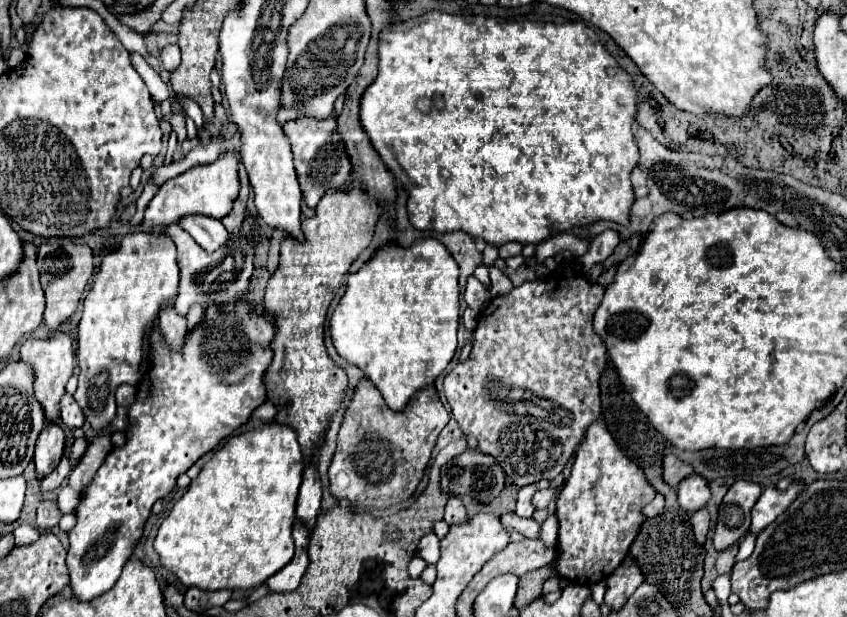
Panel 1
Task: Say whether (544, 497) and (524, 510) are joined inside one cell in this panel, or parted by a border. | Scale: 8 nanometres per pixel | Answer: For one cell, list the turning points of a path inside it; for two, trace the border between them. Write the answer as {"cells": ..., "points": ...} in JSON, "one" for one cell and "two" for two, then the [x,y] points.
{"cells":"two","points":[[536,509],[533,506],[533,503],[531,502],[533,494],[535,494],[537,490],[546,490],[550,487]]}

